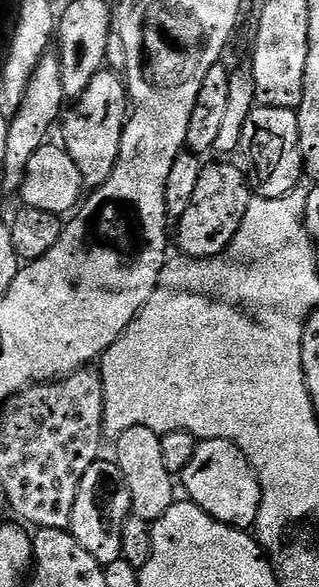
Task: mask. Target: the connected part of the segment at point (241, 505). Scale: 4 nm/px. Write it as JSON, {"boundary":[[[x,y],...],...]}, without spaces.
{"boundary":[[[201,440],[194,450],[190,466],[182,474],[187,499],[197,504],[206,514],[218,522],[231,524],[233,528],[252,530],[256,527],[258,510],[262,502],[262,490],[256,472],[250,466],[246,454],[225,440]]]}

